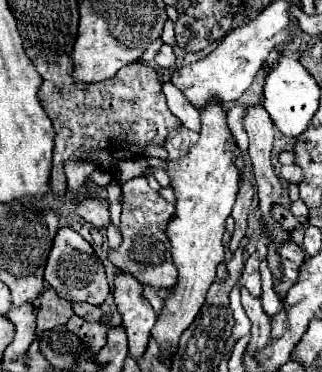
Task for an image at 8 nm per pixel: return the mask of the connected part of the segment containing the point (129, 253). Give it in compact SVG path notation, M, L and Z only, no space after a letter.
M143 178L129 180L123 190L121 200L121 236L123 242L117 250L109 250L109 260L125 272L131 272L141 284L149 284L155 288L171 288L177 282L177 268L173 268L169 240L165 236L165 228L175 212L173 204L163 200Z

